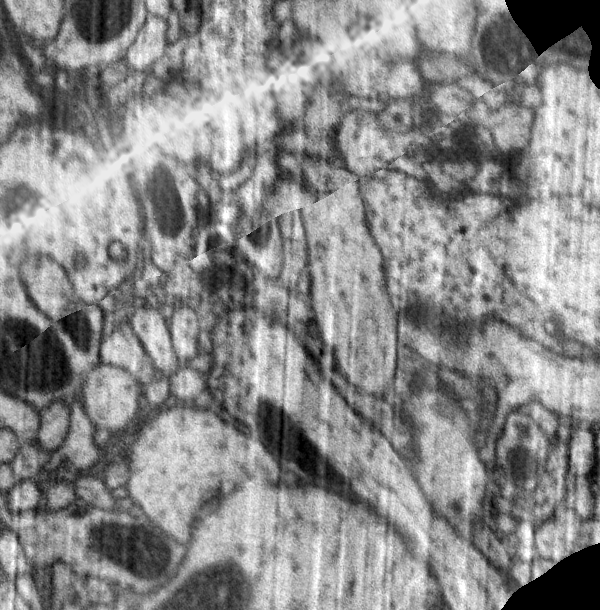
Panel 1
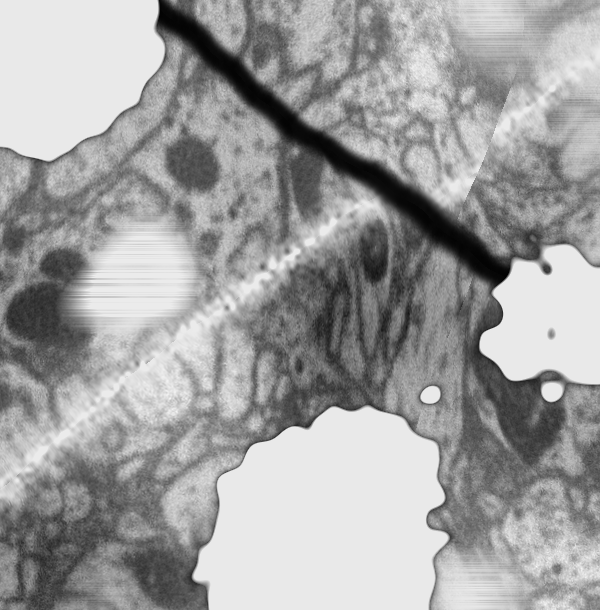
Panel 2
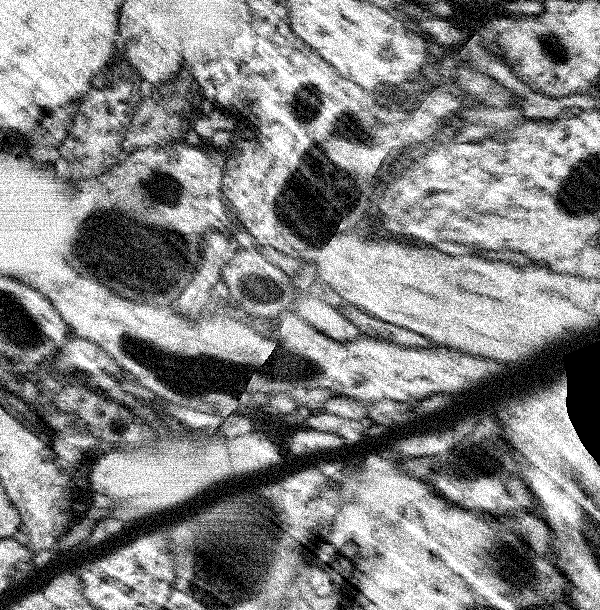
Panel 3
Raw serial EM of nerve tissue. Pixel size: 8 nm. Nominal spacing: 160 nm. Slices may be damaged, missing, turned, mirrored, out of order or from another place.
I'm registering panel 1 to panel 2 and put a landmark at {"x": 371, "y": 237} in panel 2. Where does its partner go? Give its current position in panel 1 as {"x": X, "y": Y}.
{"x": 263, "y": 236}

